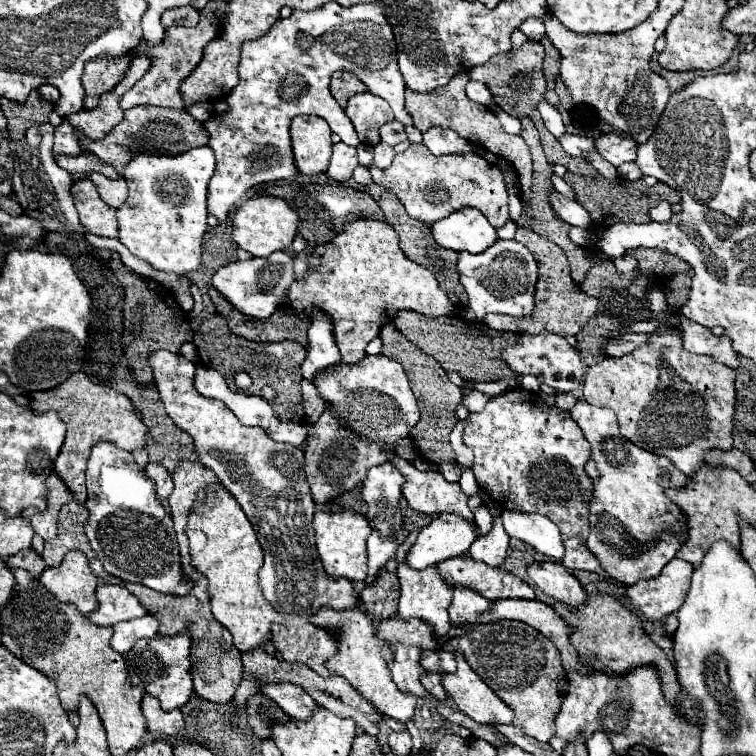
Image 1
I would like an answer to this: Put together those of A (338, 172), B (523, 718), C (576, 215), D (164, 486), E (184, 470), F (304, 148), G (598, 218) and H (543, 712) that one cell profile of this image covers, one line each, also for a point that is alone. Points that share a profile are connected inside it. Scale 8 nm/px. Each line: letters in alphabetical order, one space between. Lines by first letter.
A
B H
C
D
E
F
G

